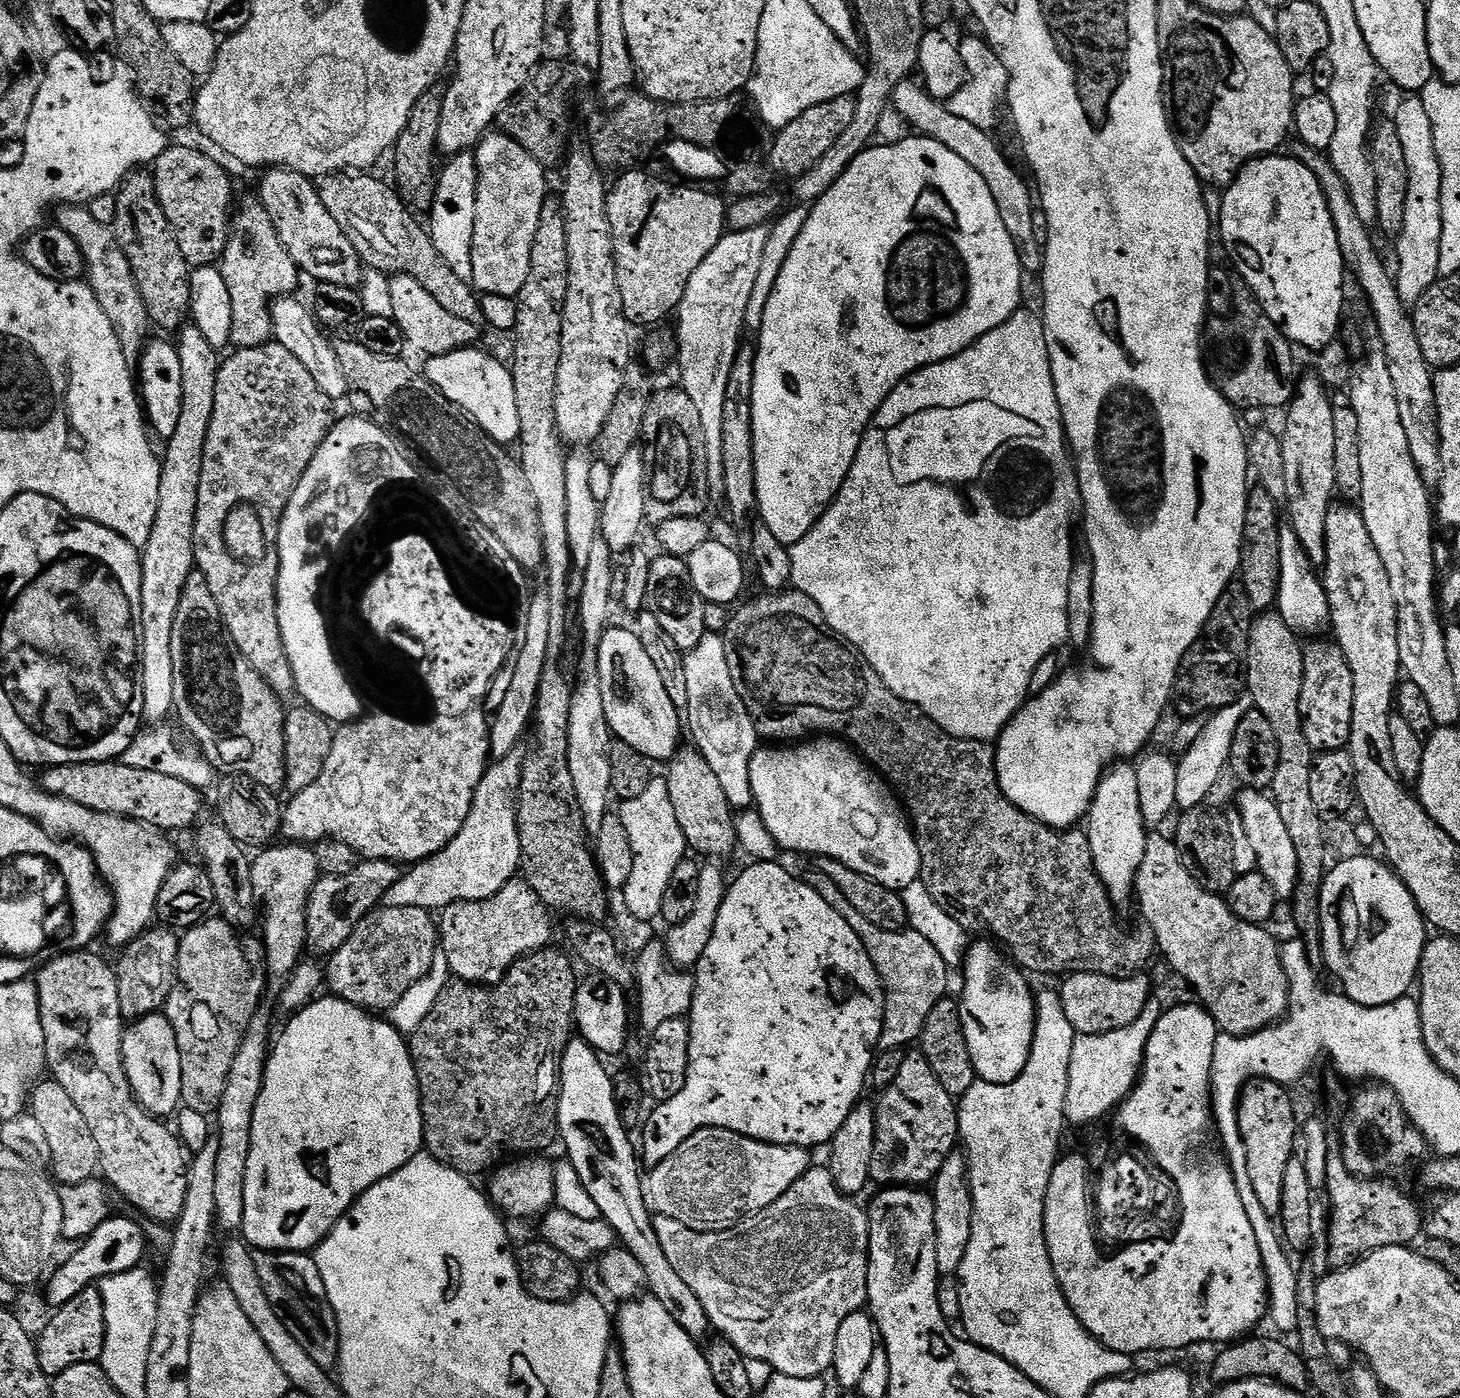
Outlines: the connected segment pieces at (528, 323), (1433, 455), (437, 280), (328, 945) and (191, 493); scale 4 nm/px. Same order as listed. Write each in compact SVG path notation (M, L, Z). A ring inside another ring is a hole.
M549 198L542 206L542 214L538 218L538 234L534 234L534 250L530 250L530 274L526 274L526 286L522 286L520 295L515 297L516 301L516 326L514 337L516 336L516 357L510 360L512 377L514 378L514 399L518 406L518 426L520 427L520 439L518 441L518 459L520 468L526 474L526 482L530 482L530 490L534 494L534 502L538 502L538 514L540 515L540 529L544 539L544 568L548 572L548 594L550 604L548 606L548 659L556 662L560 656L559 646L564 642L564 635L568 632L568 575L574 572L572 562L572 551L570 542L566 534L566 445L560 438L560 431L556 425L556 415L554 414L554 398L556 397L556 379L558 378L558 366L562 358L562 318L564 317L564 303L566 302L566 286L568 285L568 251L566 250L566 218L564 217L564 205L559 199Z
M1301 147L1299 159L1318 178L1324 191L1324 197L1330 210L1330 218L1334 218L1334 230L1338 234L1338 246L1344 255L1347 271L1356 275L1368 304L1372 307L1372 316L1376 319L1376 328L1380 331L1380 344L1388 369L1390 379L1394 382L1394 394L1398 398L1398 418L1402 418L1402 430L1406 430L1406 442L1410 442L1410 454L1414 458L1414 466L1422 474L1425 484L1439 485L1440 482L1440 428L1436 424L1436 399L1432 385L1433 369L1422 356L1418 346L1418 337L1409 309L1402 302L1396 289L1393 273L1384 265L1382 257L1376 253L1376 244L1367 225L1358 218L1354 204L1350 202L1350 194L1338 178L1334 166L1328 161L1327 155L1313 152L1312 149Z
M329 174L319 181L318 187L322 206L330 210L334 222L342 226L346 238L354 242L361 261L369 269L385 274L413 276L442 302L442 307L450 310L454 318L480 326L484 315L480 301L471 283L458 278L448 263L438 254L429 229L415 220L407 204L400 199L399 192L391 183L375 180L372 174Z
M364 860L357 863L356 868L350 870L350 874L321 875L308 903L307 951L316 956L324 956L323 958L331 957L332 953L337 952L348 941L350 934L354 934L358 922L365 920L369 912L376 911L386 890L390 890L390 886L394 886L394 882L398 882L401 875L401 865L391 860Z
M188 322L179 329L174 343L178 350L178 362L182 362L182 414L178 417L178 426L174 429L174 434L166 442L168 448L162 452L162 463L160 466L160 485L158 486L158 514L154 518L154 530L150 534L147 544L142 548L142 563L144 566L144 577L142 578L142 638L144 643L140 649L140 685L142 686L142 702L144 703L144 720L149 725L160 726L165 723L164 720L174 712L174 650L172 649L172 639L174 638L174 624L178 618L178 610L185 592L188 591L188 585L193 579L194 573L192 568L197 567L196 562L196 511L198 510L198 482L202 478L202 458L206 450L206 434L210 430L210 418L214 418L214 386L218 386L218 370L222 363L221 353L217 348L212 346L206 340L202 331L193 322Z

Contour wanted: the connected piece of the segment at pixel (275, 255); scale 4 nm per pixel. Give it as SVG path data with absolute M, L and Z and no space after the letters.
M258 202L244 204L235 209L230 220L228 241L218 267L230 290L233 306L233 328L231 343L236 348L253 348L267 344L273 339L272 309L273 300L295 293L296 283L302 280L294 258L282 246L270 214Z

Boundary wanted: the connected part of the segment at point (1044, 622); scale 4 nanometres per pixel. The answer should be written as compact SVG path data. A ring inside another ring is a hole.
M1021 310L1014 313L1006 322L1002 322L1002 326L990 330L990 334L978 338L978 342L974 342L969 348L962 350L954 358L943 360L937 364L931 364L925 368L919 368L917 372L905 378L898 387L892 389L892 392L886 398L886 402L882 402L882 406L872 418L872 423L864 431L860 449L854 458L854 466L850 466L850 474L844 480L842 487L840 487L840 492L836 495L836 499L820 515L820 521L812 527L810 534L806 534L804 540L799 540L797 544L791 545L791 587L795 591L814 598L814 602L820 607L822 614L826 614L826 622L830 622L830 626L834 631L841 638L847 640L864 657L865 662L878 674L878 678L882 678L882 682L886 682L886 686L890 690L894 690L894 694L898 694L898 698L902 698L907 704L912 704L915 708L921 708L939 728L946 730L948 736L966 738L967 740L995 742L999 740L1000 734L1006 725L1014 719L1016 711L1029 699L1030 693L1028 688L1034 675L1034 670L1042 662L1042 658L1046 658L1047 655L1052 653L1059 653L1062 649L1060 647L1063 644L1067 645L1069 643L1068 599L1072 589L1072 562L1074 559L1074 551L1072 552L1072 515L1075 512L1077 515L1080 503L1080 479L1076 476L1074 457L1064 434L1064 419L1058 406L1058 394L1054 390L1054 378L1052 377L1052 367L1050 366L1050 350L1046 346L1044 321L1037 313L1035 316L1032 312Z

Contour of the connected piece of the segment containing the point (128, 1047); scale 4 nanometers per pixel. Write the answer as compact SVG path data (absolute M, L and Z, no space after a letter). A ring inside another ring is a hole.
M162 1015L147 1016L127 1025L122 1042L122 1058L132 1094L151 1116L168 1118L181 1107L182 1058L174 1026Z

